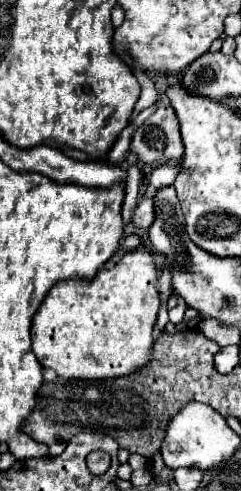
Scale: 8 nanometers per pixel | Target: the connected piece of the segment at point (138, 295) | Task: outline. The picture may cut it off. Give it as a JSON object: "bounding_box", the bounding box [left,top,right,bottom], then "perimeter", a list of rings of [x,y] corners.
{"bounding_box":[33,250,161,380],"perimeter":[[[147,250],[127,252],[113,270],[99,270],[95,280],[63,280],[51,288],[41,308],[33,318],[33,352],[45,368],[53,368],[61,378],[71,380],[103,380],[129,376],[151,362],[153,350],[153,326],[161,306],[161,294],[157,290],[157,268],[153,254]]]}

